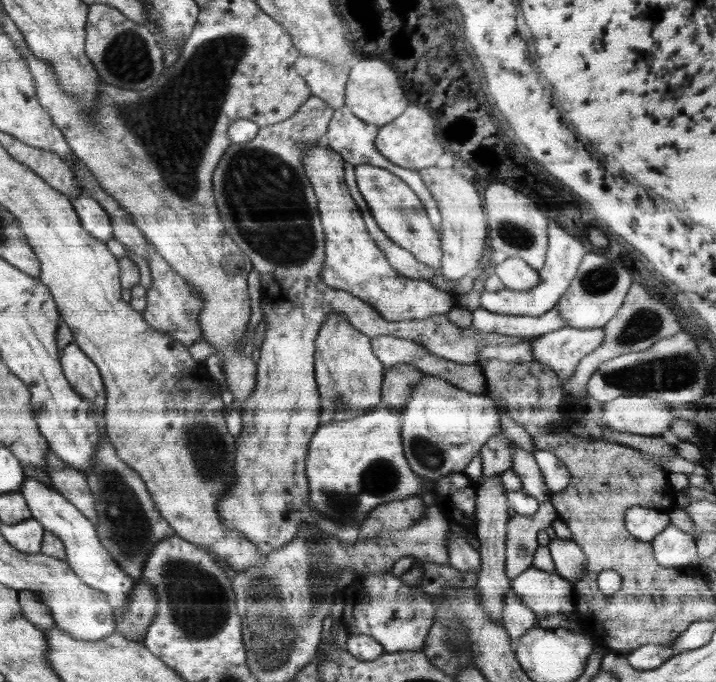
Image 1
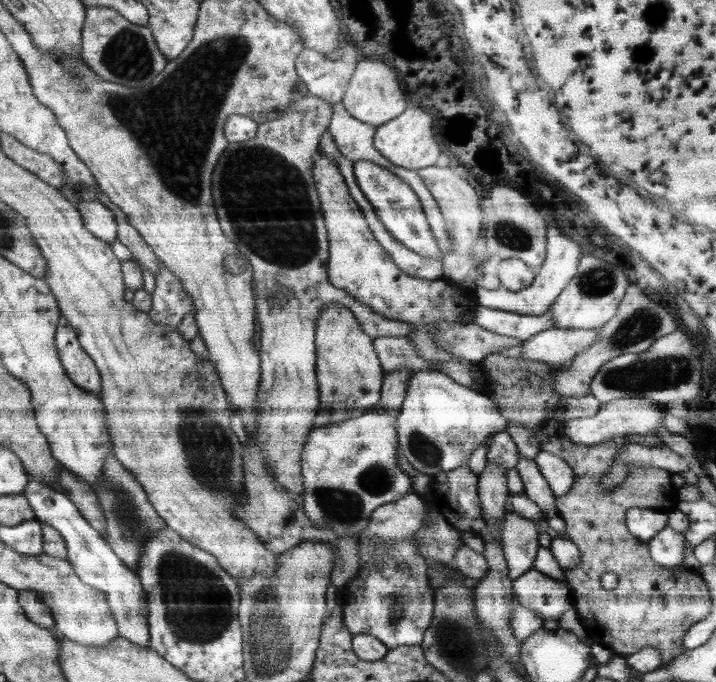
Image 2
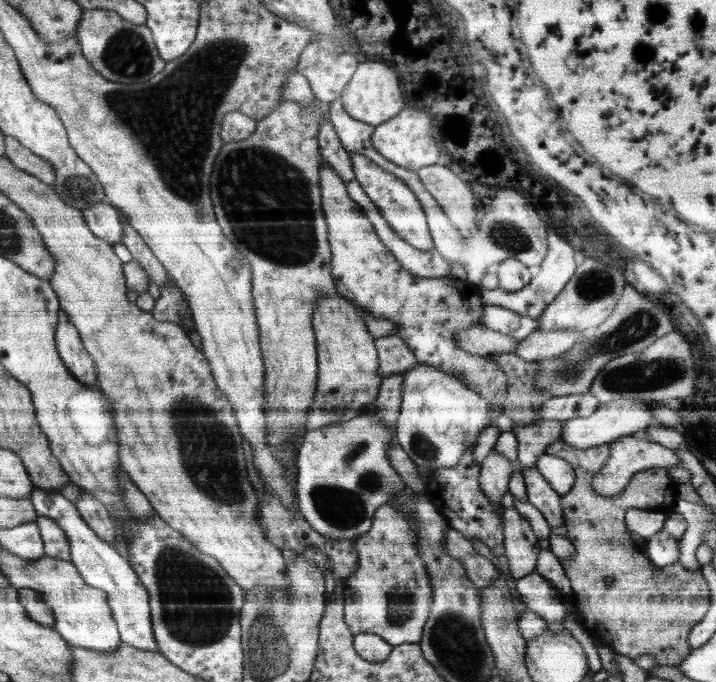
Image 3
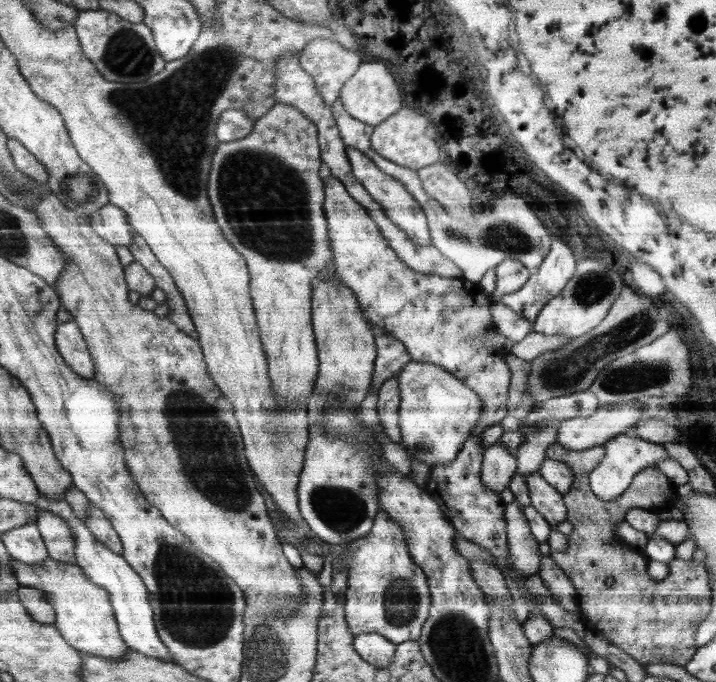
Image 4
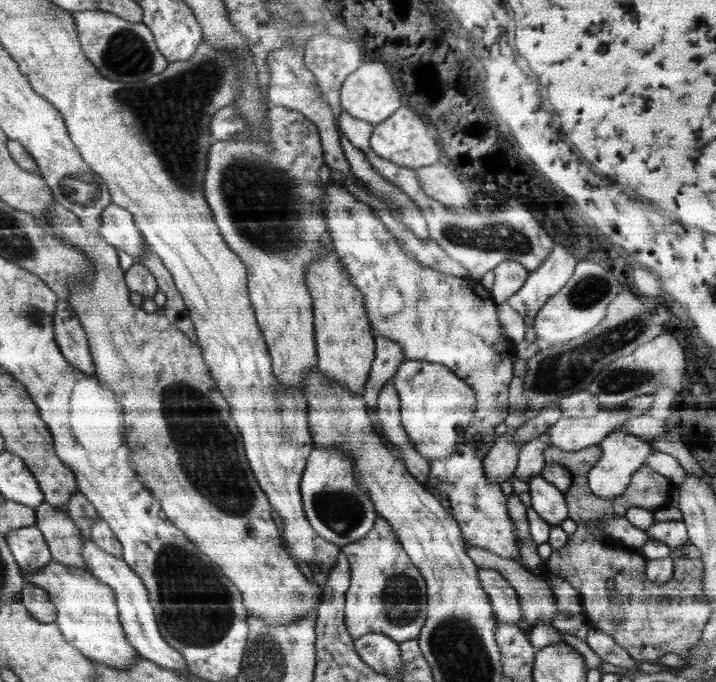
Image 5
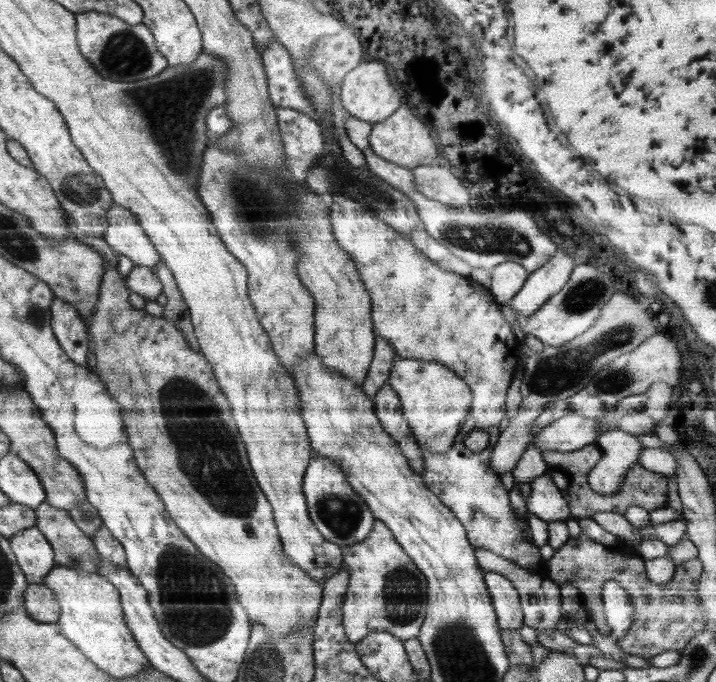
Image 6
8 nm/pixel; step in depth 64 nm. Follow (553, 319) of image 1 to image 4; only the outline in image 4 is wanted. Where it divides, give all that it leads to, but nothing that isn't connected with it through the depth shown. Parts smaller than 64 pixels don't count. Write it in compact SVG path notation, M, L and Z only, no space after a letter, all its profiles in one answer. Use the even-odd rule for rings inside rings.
M494 302L490 306L490 313L492 313L494 330L514 343L520 342L532 328L532 321L522 318L520 314L501 302Z

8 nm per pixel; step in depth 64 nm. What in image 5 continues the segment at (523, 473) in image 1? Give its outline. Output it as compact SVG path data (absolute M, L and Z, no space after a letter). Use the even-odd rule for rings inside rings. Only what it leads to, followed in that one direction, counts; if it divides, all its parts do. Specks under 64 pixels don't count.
M540 474L528 480L532 507L548 524L560 525L568 518L564 493Z

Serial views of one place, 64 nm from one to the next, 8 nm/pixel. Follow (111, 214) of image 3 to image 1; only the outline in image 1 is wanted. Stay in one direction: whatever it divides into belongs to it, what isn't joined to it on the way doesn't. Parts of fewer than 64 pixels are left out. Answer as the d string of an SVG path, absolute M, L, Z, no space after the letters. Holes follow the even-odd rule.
M78 196L71 202L84 230L101 241L113 238L110 217L96 200L90 196Z

